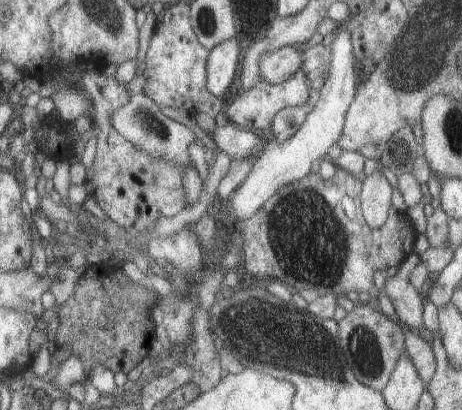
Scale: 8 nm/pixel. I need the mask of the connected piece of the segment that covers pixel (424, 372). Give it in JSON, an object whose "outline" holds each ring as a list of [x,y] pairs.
{"outline":[[[409,330],[405,332],[405,350],[409,352],[409,358],[413,360],[419,376],[423,382],[431,382],[437,370],[437,362],[435,362],[435,352],[433,346],[429,346],[427,340],[423,340],[417,330]]]}

